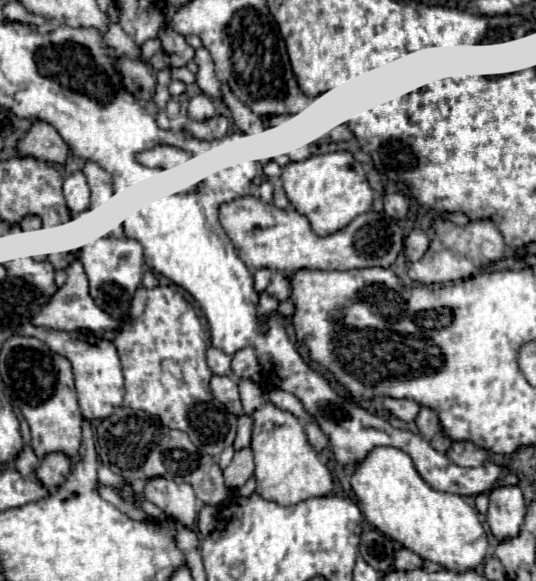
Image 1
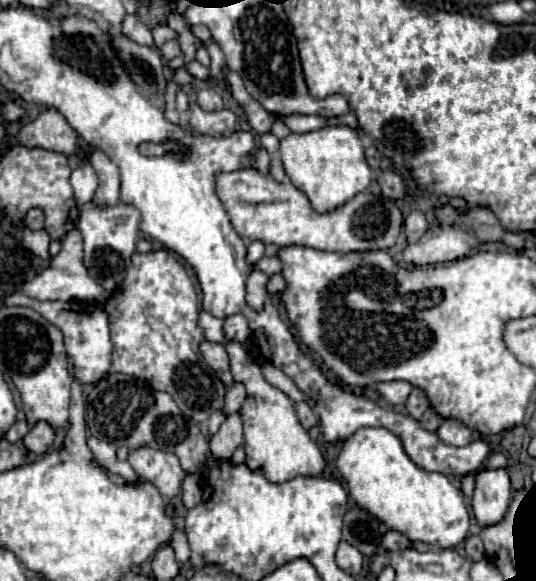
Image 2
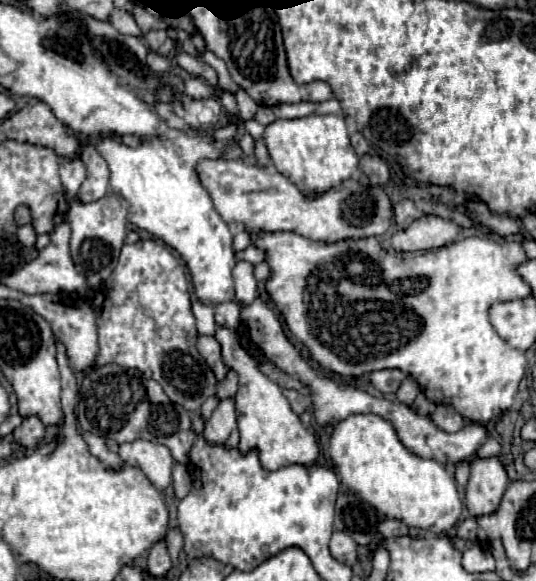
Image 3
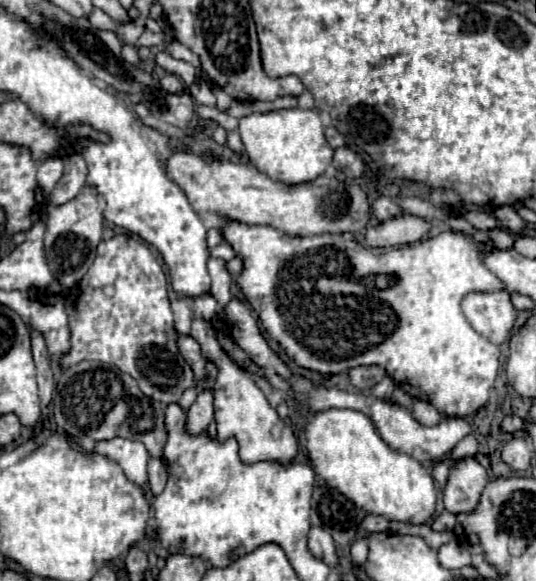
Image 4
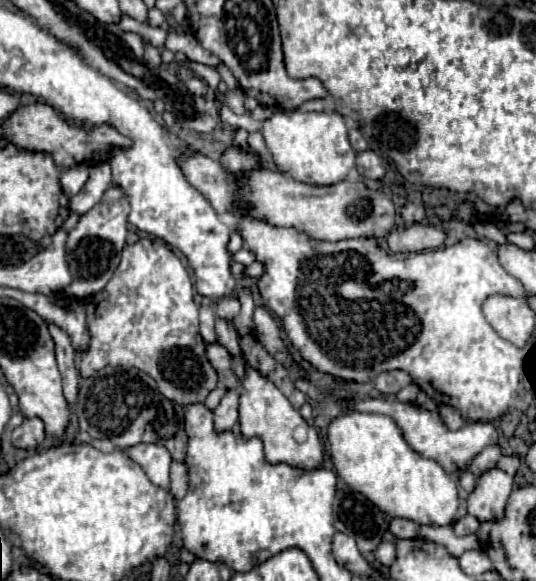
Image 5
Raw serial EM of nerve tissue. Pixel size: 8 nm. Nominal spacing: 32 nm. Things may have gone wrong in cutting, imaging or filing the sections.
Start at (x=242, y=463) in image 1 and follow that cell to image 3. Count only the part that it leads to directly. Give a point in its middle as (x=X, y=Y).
(x=219, y=434)

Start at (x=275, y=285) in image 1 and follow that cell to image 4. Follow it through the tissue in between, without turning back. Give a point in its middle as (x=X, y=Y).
(x=223, y=252)

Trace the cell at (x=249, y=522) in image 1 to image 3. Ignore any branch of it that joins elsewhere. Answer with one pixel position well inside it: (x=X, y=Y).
(x=237, y=512)

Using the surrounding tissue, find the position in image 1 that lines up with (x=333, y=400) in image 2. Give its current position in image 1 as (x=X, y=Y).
(x=343, y=417)

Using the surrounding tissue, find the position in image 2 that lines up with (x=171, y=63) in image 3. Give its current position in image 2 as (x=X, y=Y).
(x=185, y=73)

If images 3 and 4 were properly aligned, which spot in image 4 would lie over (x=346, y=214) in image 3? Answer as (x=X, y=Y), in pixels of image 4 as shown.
(x=322, y=209)

